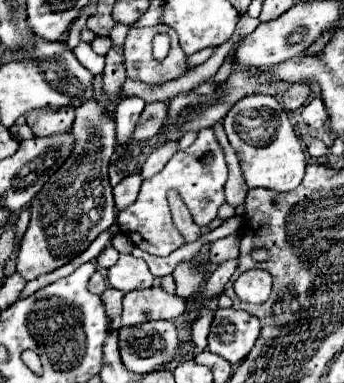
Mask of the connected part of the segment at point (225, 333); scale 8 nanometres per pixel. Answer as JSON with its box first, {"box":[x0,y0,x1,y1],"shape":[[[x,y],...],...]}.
{"box":[208,308,260,364],"shape":[[[218,308],[214,312],[214,320],[210,326],[210,334],[208,334],[208,350],[226,358],[230,364],[238,364],[240,360],[244,360],[250,350],[256,344],[256,338],[260,336],[260,320],[244,310],[234,310],[234,308]]]}

